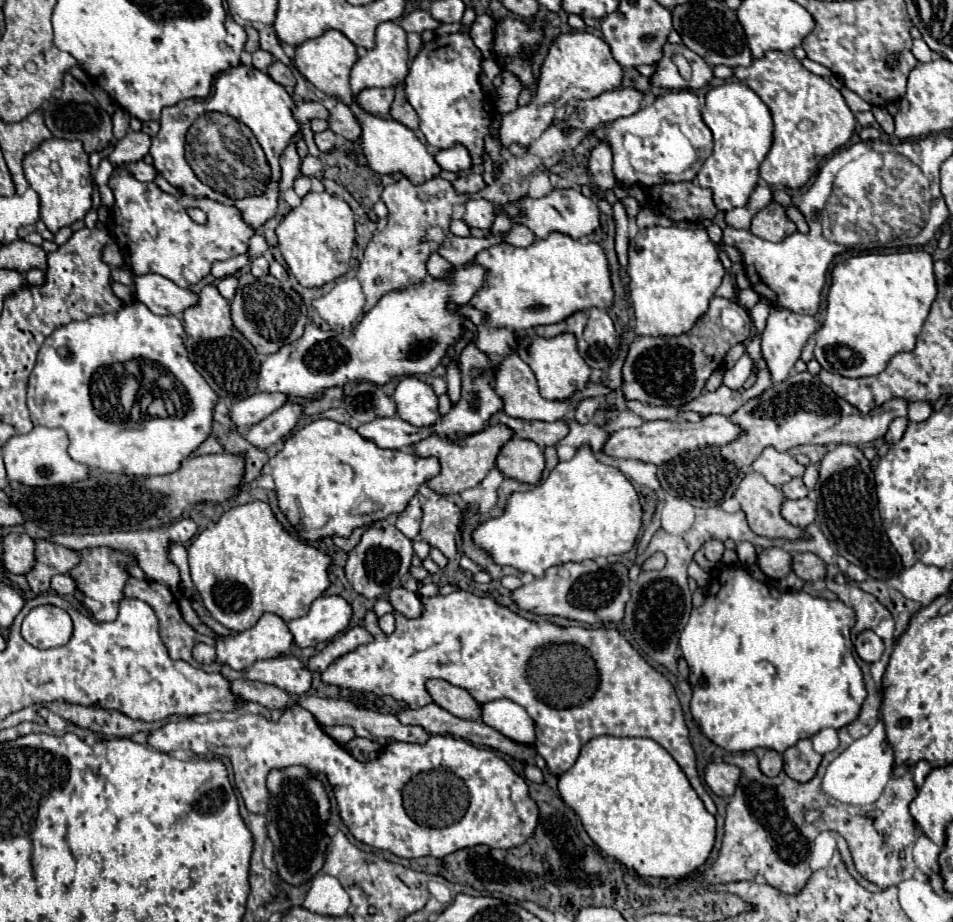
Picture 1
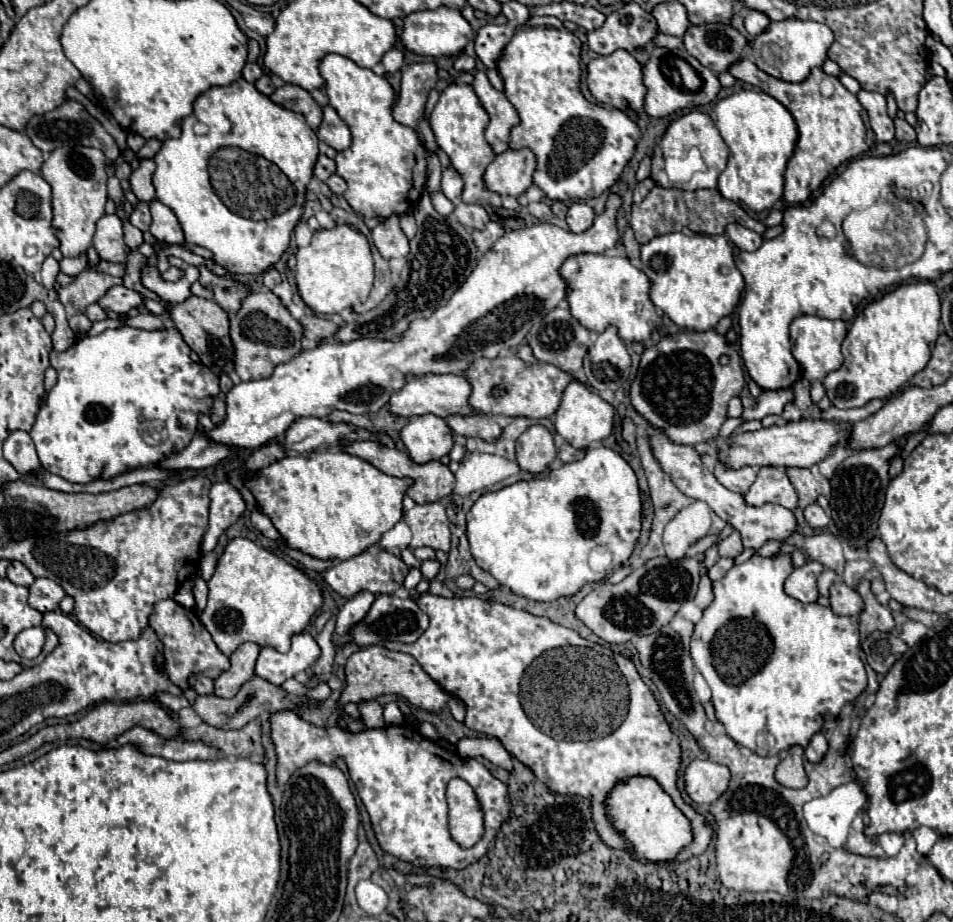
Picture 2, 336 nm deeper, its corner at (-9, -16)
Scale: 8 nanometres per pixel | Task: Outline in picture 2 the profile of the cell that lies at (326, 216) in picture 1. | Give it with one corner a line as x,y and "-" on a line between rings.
349,224
317,230
307,248
297,250
297,290
315,314
339,314
367,300
373,288
373,258
367,238

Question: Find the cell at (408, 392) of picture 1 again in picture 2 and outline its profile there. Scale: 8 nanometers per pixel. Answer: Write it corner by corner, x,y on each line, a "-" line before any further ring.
433,414
417,416
401,430
401,440
417,464
447,456
453,448
453,432
445,420

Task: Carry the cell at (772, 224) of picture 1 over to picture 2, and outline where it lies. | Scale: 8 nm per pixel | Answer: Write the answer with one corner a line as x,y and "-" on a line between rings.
655,186
641,204
635,204
631,210
631,228
635,232
635,240
639,244
647,244
655,236
663,236
669,232
677,232
683,226
691,228
699,234
723,234
729,222
739,222
741,226
755,230
759,234
765,232
765,224
753,220
739,204
725,200
719,190
679,190
679,188
663,188

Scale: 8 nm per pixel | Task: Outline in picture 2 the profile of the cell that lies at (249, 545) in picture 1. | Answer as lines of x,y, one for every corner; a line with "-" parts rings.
235,538
225,546
217,570
209,580
207,606
199,618
219,650
227,656
243,642
287,652
291,636
303,632
311,616
321,608
321,602
323,598
317,584
287,560
259,548
247,538

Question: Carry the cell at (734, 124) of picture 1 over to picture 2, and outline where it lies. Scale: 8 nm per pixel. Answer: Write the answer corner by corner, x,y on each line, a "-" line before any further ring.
741,90
715,104
715,124
731,150
727,168
719,176
719,192
737,202
753,218
765,220
783,196
785,168
797,146
797,124
791,112
773,96
759,90

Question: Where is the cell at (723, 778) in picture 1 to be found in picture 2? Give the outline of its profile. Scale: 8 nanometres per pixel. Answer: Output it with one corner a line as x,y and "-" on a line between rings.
697,758
685,770
685,792
695,804
711,804
725,792
729,778
727,766

